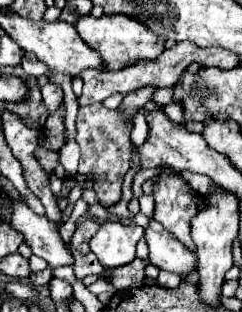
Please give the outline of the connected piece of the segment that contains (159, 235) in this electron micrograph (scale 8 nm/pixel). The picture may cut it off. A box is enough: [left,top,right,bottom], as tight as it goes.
[144,217,196,275]

